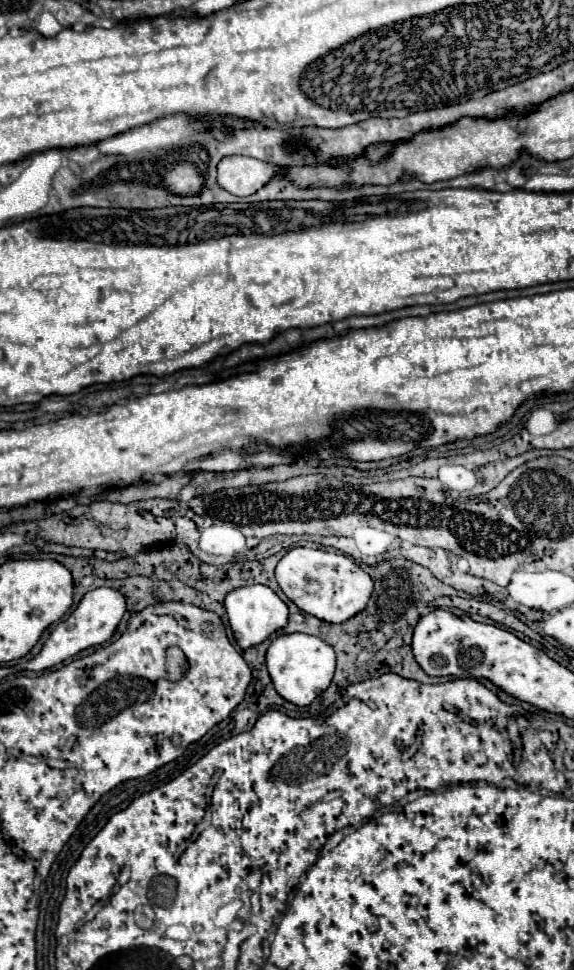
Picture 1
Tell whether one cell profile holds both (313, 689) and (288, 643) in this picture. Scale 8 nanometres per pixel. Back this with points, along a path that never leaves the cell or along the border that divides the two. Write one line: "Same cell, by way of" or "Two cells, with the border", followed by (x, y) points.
Same cell, by way of (297, 666)

